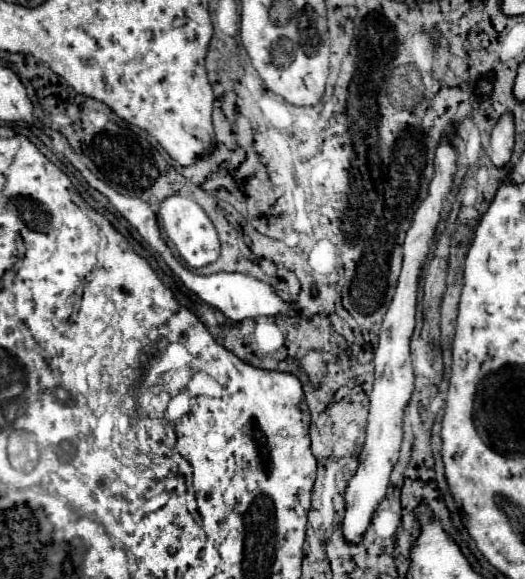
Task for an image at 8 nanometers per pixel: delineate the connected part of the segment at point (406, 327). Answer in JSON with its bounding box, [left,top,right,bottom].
[344,139,456,543]

